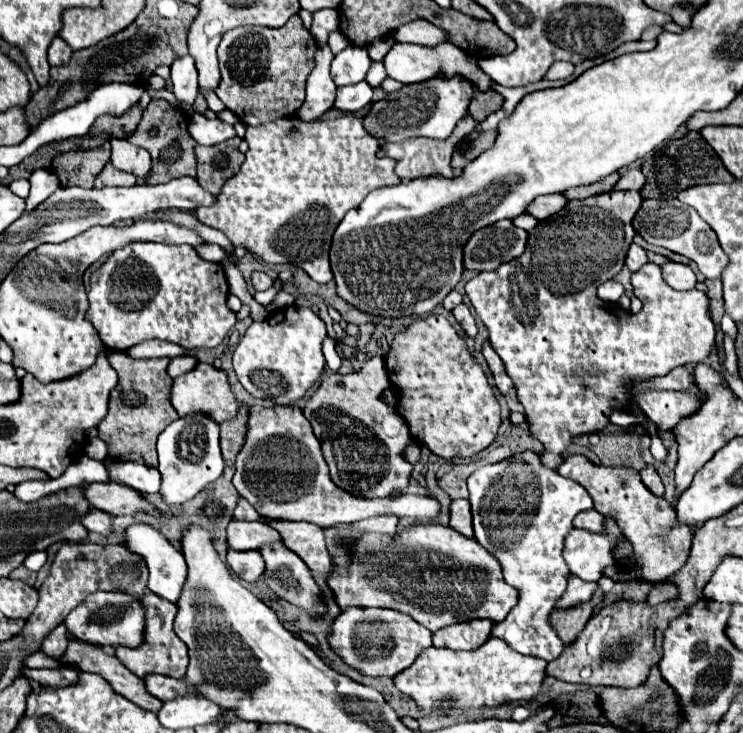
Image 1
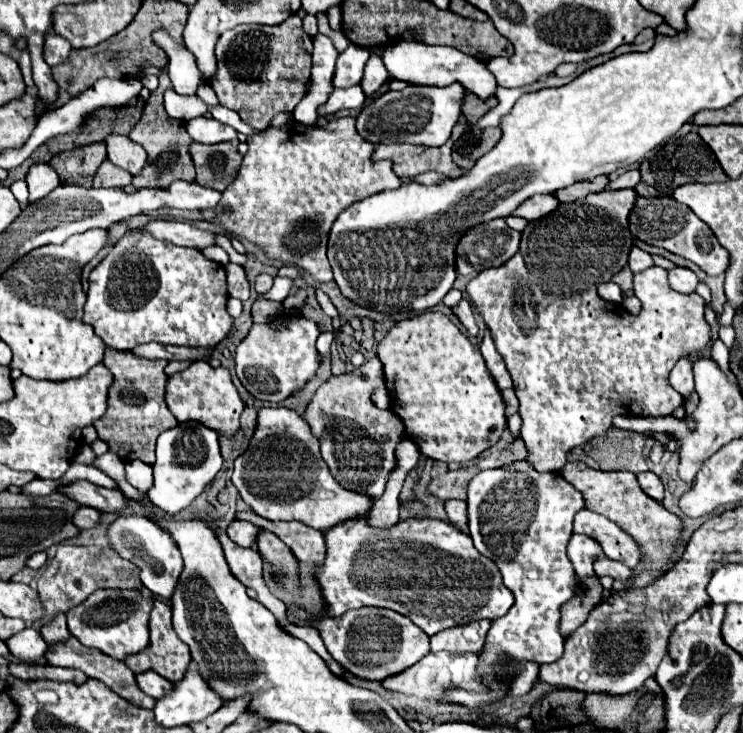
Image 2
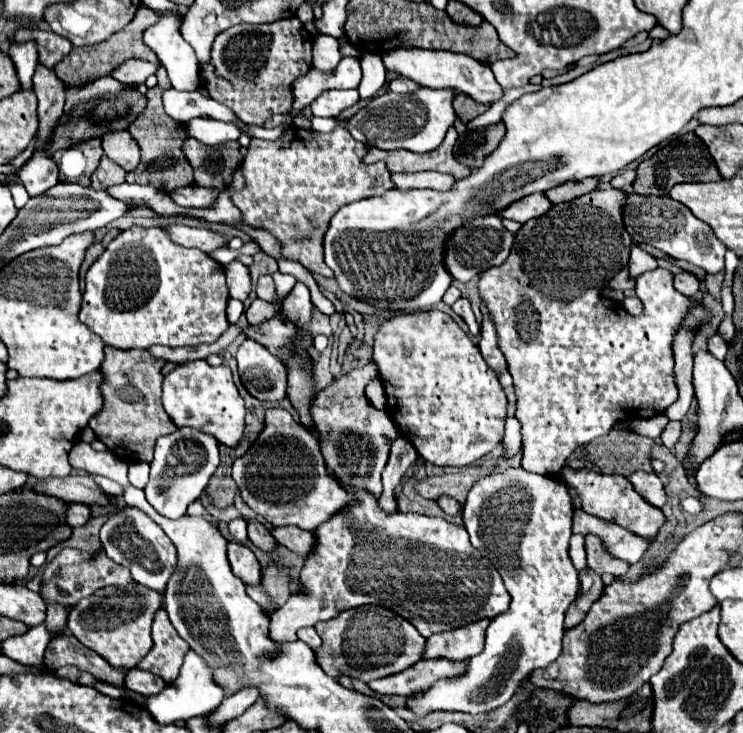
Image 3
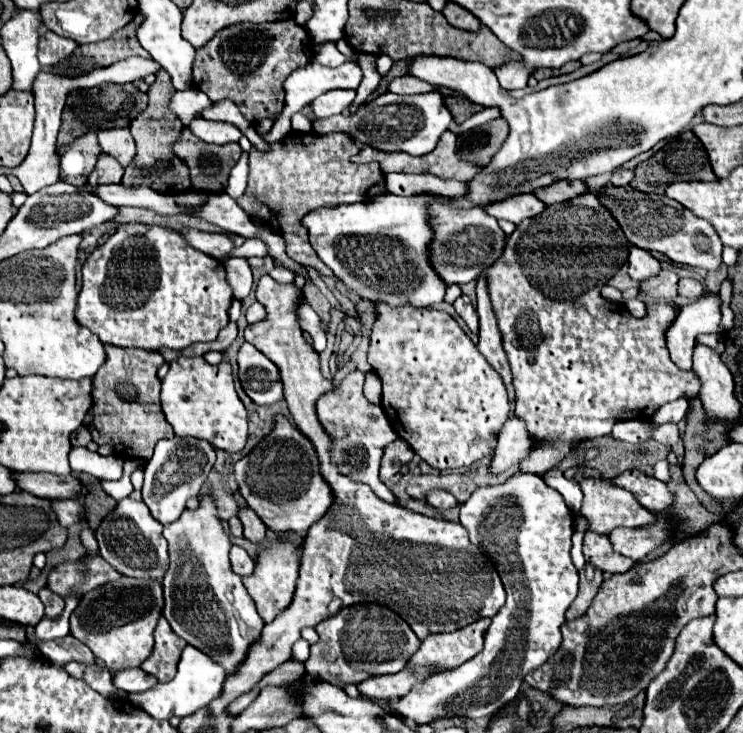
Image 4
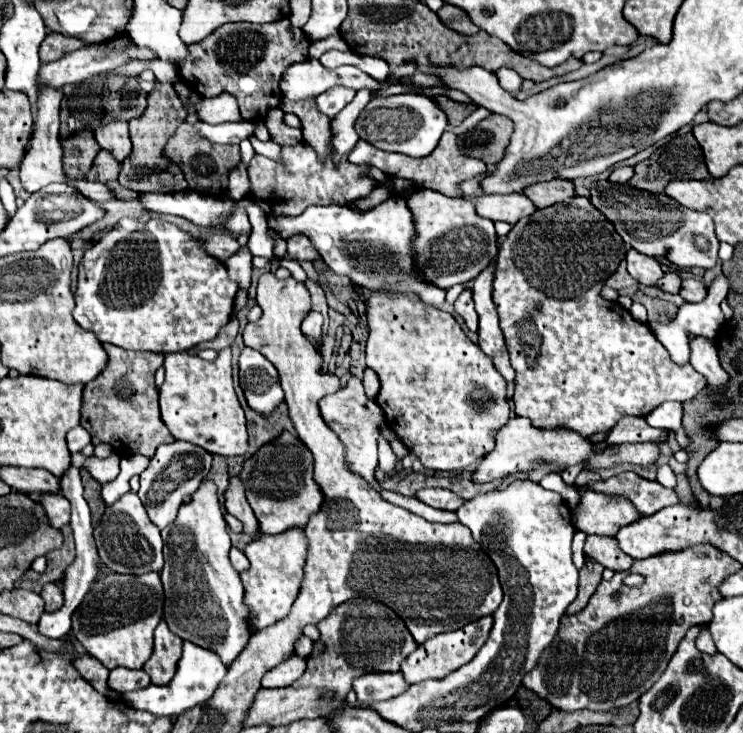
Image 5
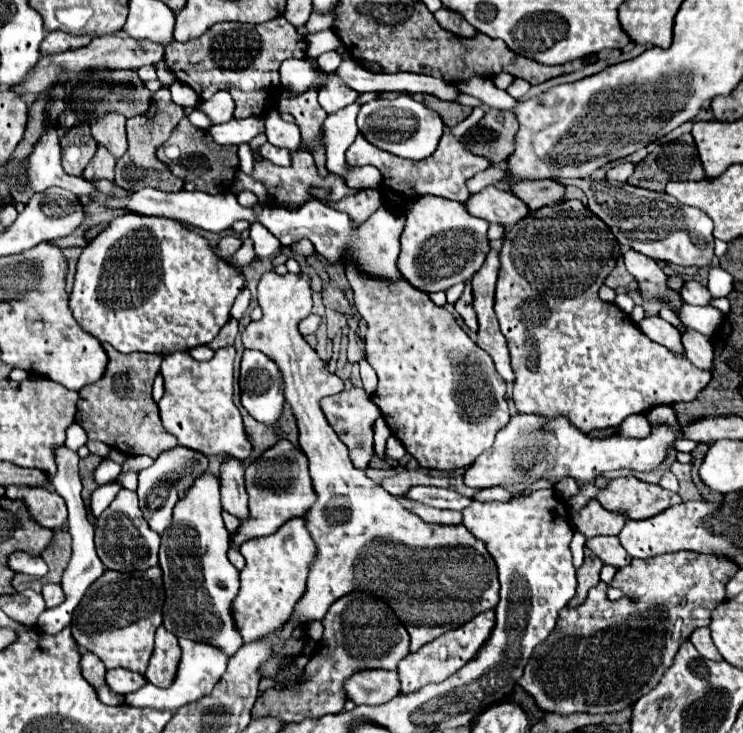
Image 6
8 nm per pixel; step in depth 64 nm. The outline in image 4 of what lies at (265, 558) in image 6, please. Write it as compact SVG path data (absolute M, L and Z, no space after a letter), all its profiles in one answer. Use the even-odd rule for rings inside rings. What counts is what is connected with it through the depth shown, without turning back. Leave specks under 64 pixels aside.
M278 538L270 546L258 550L258 556L254 558L254 572L250 576L244 576L242 582L250 598L254 600L256 610L264 620L264 624L270 624L292 602L298 580L298 568L300 568L300 548L296 548L296 544L292 544L290 540Z

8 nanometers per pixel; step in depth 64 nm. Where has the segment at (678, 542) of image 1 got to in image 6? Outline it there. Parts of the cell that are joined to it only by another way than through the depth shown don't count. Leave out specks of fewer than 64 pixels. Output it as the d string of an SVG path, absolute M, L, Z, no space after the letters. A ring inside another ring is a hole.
M590 500L586 504L586 508L582 508L580 512L574 512L570 514L570 524L576 532L584 534L586 538L592 538L592 536L600 536L600 534L606 534L606 536L616 536L622 526L626 524L626 516L622 514L614 514L614 512L608 512L604 510L596 500Z

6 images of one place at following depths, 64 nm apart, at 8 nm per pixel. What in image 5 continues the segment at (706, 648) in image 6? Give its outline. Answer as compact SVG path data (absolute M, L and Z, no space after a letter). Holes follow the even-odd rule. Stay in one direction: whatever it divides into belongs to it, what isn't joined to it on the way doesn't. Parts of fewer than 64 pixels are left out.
M706 628L700 630L700 634L696 638L696 648L700 648L700 652L706 652L706 654L716 654L716 646L714 646L712 636Z

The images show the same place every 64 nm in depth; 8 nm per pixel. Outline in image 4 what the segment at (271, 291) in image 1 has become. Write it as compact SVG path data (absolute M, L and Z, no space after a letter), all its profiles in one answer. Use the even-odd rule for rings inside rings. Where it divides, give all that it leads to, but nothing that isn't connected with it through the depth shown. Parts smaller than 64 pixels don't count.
M284 266L274 268L274 270L270 272L270 276L272 276L276 282L280 282L280 284L290 284L290 282L294 282L294 272L290 272L290 270L284 268Z

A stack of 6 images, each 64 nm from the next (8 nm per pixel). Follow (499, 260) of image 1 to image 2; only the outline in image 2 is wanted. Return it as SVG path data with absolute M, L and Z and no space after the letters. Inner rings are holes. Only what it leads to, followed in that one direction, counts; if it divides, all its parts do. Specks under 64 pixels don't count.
M502 218L478 224L470 228L456 246L456 270L460 276L476 276L486 268L502 266L518 252L518 244L520 244L520 232L508 228Z

